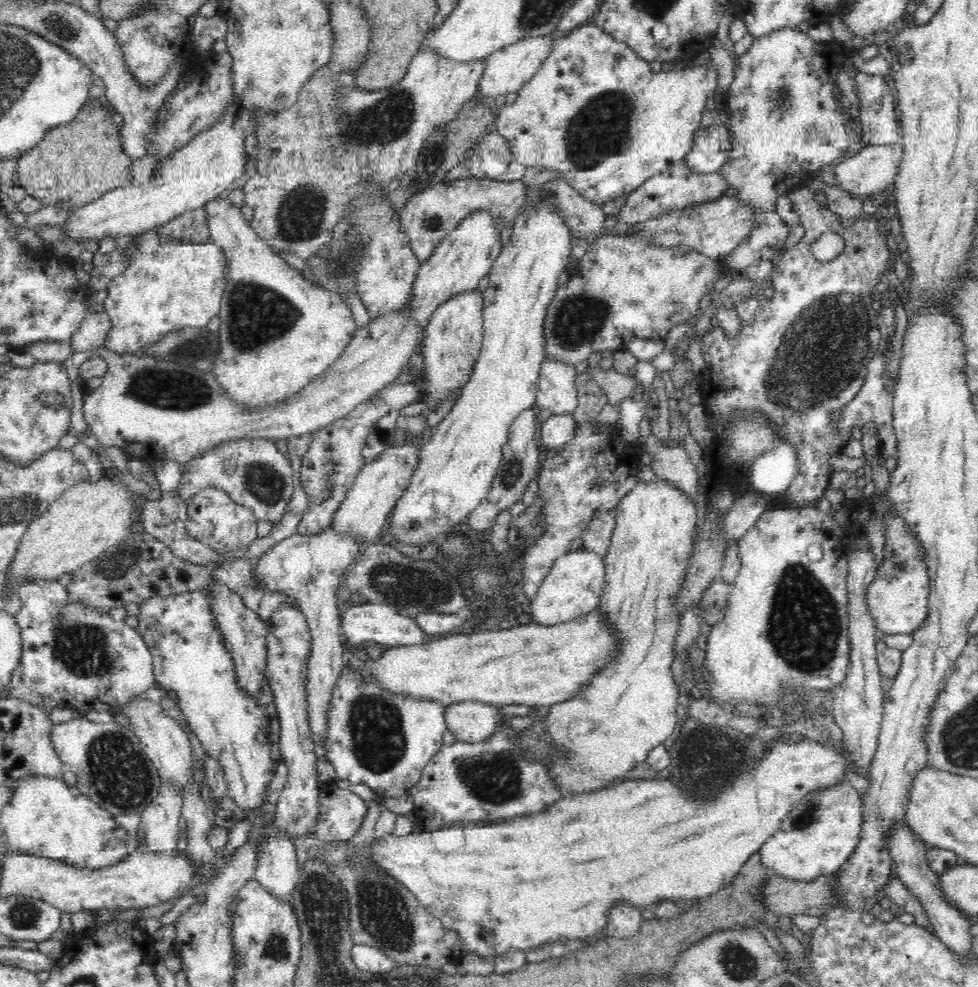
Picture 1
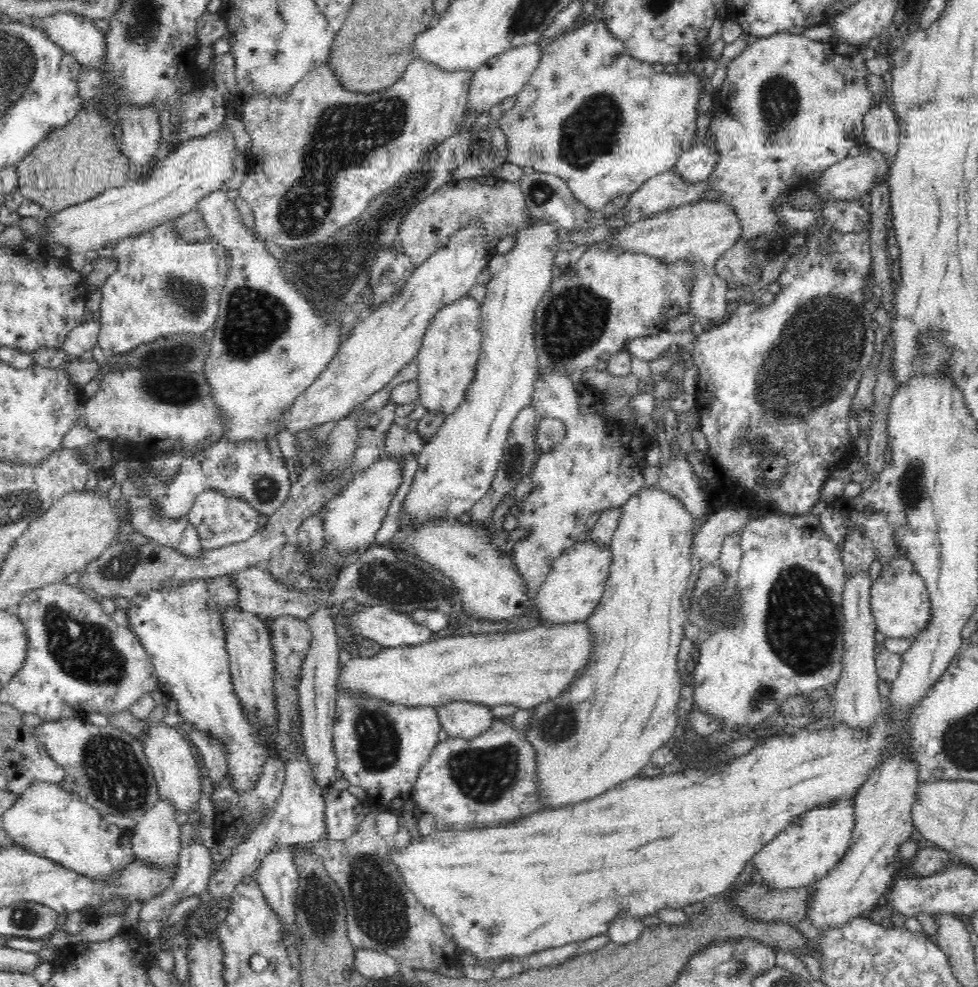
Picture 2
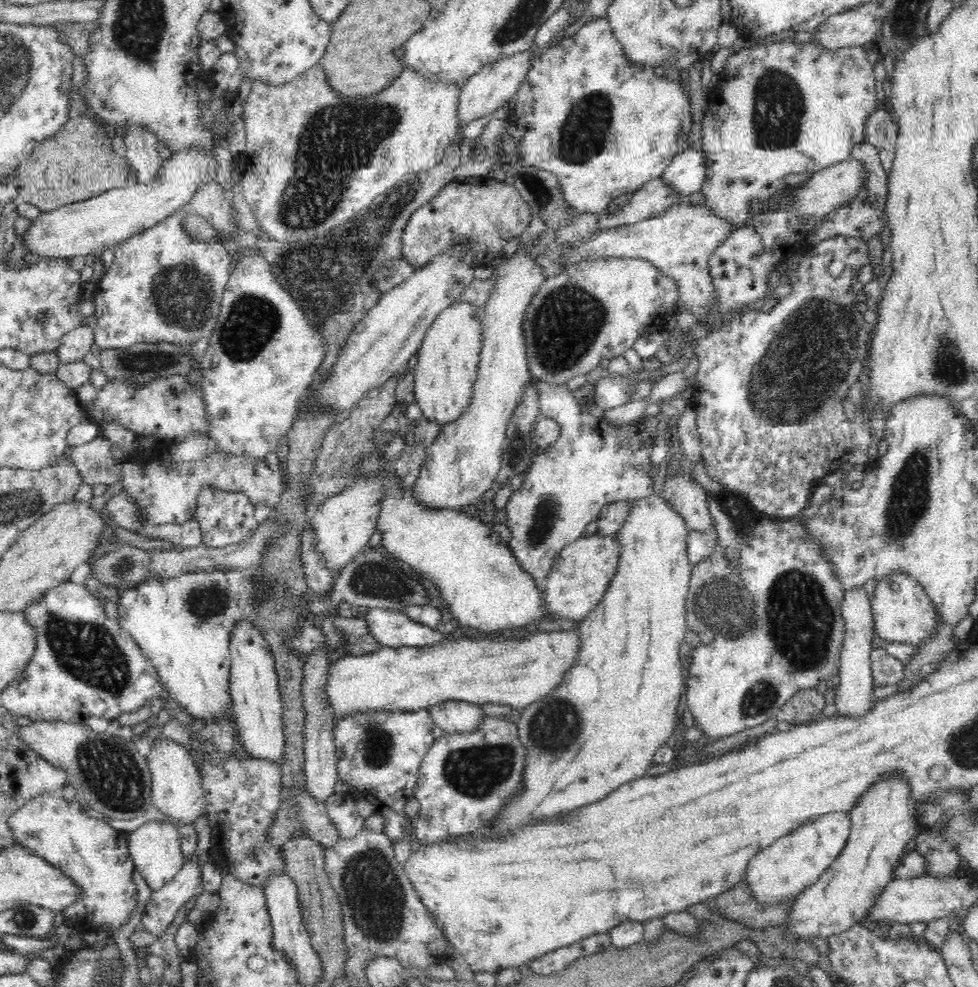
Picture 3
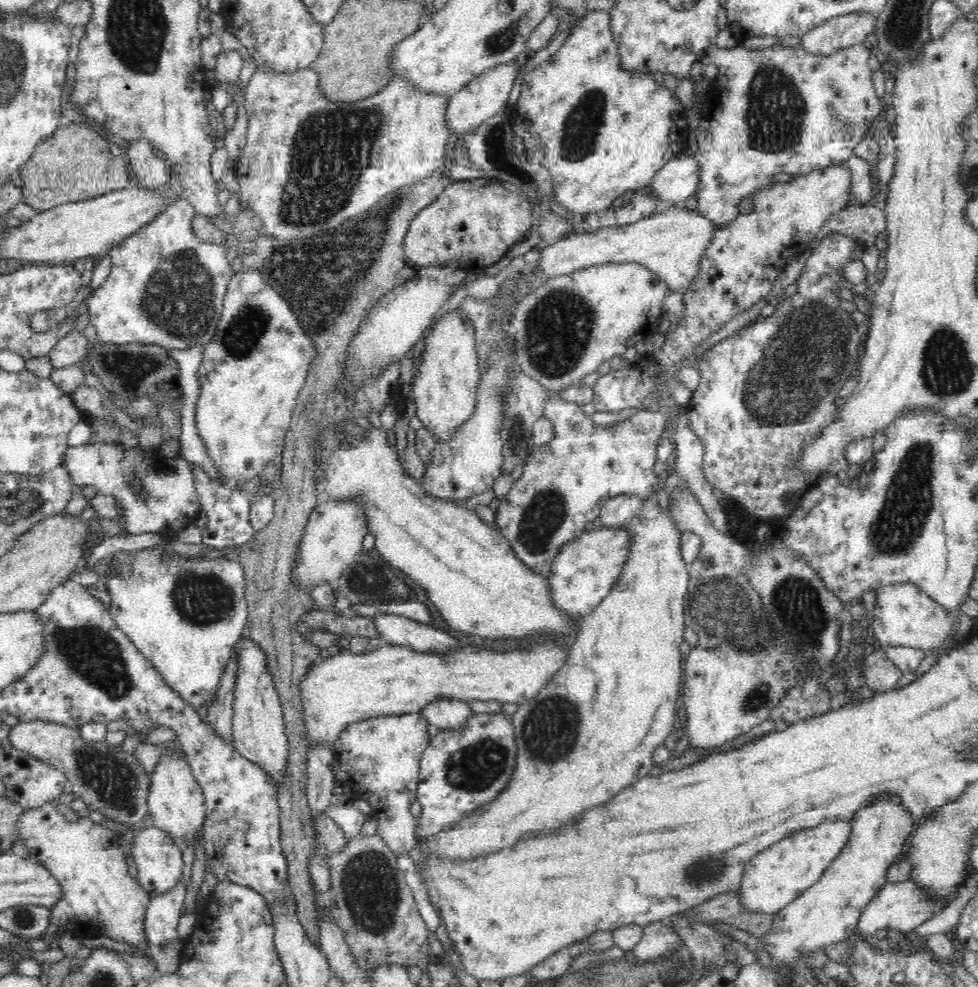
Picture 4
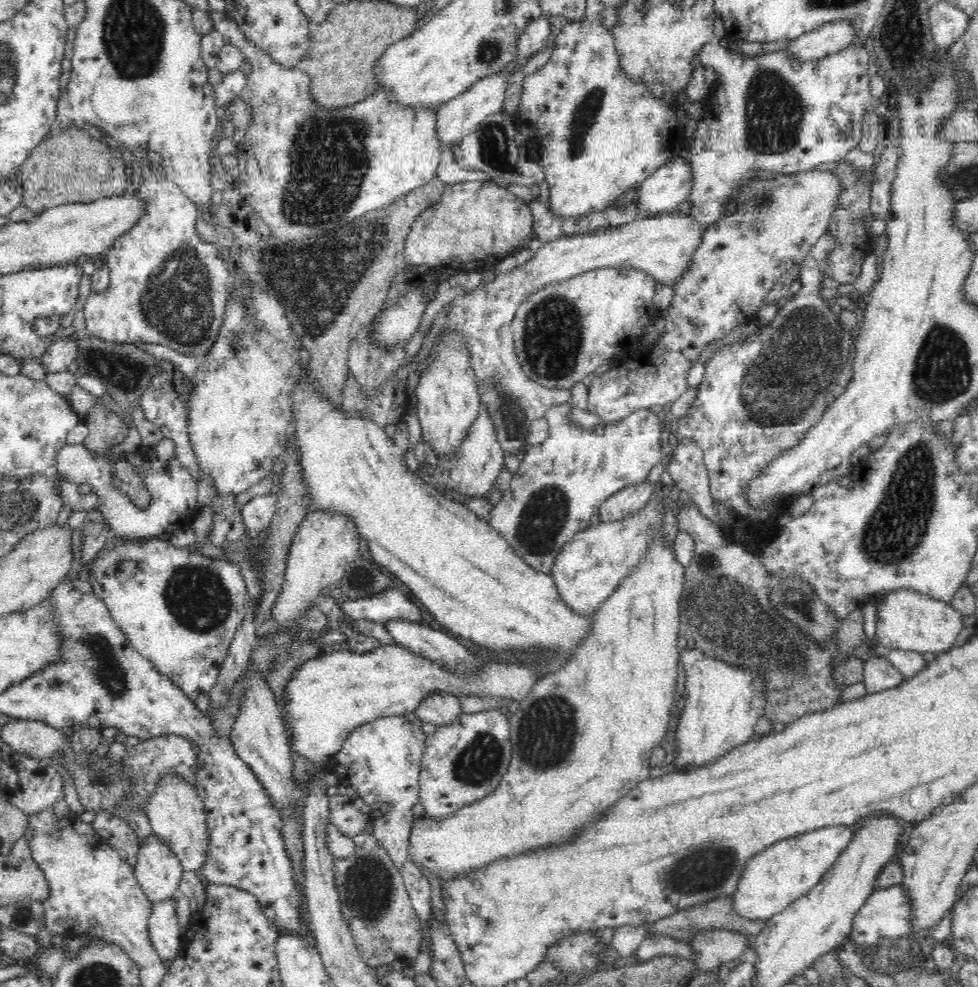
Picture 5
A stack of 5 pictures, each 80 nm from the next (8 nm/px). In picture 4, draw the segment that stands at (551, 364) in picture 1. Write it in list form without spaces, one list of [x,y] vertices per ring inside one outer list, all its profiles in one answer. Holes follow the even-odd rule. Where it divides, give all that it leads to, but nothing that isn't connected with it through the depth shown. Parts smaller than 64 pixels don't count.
[[[550,397],[543,406],[543,416],[554,424],[554,438],[547,446],[532,447],[522,476],[513,483],[500,501],[495,513],[495,522],[522,564],[532,573],[548,578],[554,558],[560,549],[588,530],[588,526],[599,516],[606,502],[618,496],[637,496],[644,499],[654,496],[660,479],[654,474],[656,447],[659,438],[665,435],[668,414],[661,411],[652,412],[645,408],[623,421],[603,425],[602,422],[594,422],[594,418],[586,414],[586,410],[582,410],[577,402],[564,397]]]

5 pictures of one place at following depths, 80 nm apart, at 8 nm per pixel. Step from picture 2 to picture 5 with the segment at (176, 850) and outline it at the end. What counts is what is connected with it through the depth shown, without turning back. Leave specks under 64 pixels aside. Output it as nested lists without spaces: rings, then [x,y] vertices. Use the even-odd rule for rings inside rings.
[[[152,832],[139,843],[137,852],[135,877],[150,901],[153,903],[174,895],[184,871],[174,850]]]

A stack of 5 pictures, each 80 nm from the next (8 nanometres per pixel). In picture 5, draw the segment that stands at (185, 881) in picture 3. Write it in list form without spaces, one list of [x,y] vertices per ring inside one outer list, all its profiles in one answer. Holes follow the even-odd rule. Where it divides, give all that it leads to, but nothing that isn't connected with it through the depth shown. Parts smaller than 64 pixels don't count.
[[[174,894],[170,898],[153,902],[148,917],[151,945],[167,966],[168,962],[173,962],[176,958],[181,937],[184,935],[178,922],[178,915],[176,915],[176,904],[178,904],[176,900],[178,897]]]

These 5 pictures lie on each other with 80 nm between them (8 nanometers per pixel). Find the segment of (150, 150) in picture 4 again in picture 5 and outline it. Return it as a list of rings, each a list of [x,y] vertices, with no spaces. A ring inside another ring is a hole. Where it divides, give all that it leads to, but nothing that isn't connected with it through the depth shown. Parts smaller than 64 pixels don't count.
[[[146,147],[133,152],[142,170],[139,194],[147,202],[148,214],[130,230],[129,235],[104,253],[103,259],[110,267],[110,282],[104,292],[90,293],[83,313],[89,334],[105,341],[118,343],[158,344],[182,354],[204,358],[218,336],[225,315],[227,300],[233,284],[233,271],[220,256],[219,248],[204,243],[196,231],[199,208],[172,181],[167,179],[163,164],[152,162]]]

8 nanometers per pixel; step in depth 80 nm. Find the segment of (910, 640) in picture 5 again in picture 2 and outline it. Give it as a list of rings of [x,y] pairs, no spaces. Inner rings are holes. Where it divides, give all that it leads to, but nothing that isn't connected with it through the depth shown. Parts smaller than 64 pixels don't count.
[[[904,551],[883,564],[880,577],[871,587],[870,603],[877,629],[886,638],[914,640],[930,622],[931,603],[926,582]]]

